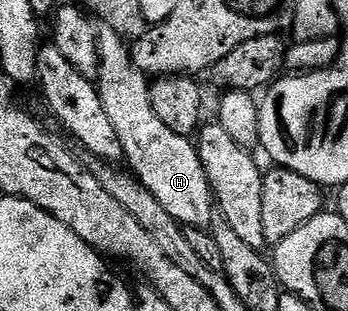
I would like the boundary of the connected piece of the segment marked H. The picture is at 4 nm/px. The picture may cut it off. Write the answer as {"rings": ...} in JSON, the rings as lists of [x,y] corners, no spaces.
{"rings":[[[108,25],[99,27],[98,51],[101,68],[96,80],[97,90],[104,111],[123,145],[125,161],[130,161],[129,169],[183,227],[209,227],[210,218],[216,213],[216,199],[195,143],[176,136],[176,132],[172,132],[172,128],[168,128],[168,124],[161,122],[160,116],[152,112],[151,83],[147,75],[138,71],[129,45],[114,28]]]}

